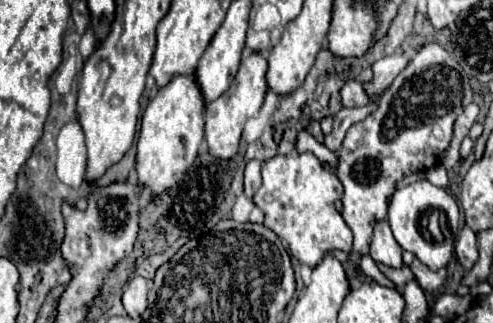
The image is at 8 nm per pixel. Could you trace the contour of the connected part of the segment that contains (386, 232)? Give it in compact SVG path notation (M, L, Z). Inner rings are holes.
M382 220L382 222L378 222L374 226L374 238L372 238L372 244L370 244L370 256L376 262L382 262L386 266L394 266L394 268L402 266L402 248L394 240L386 220Z

